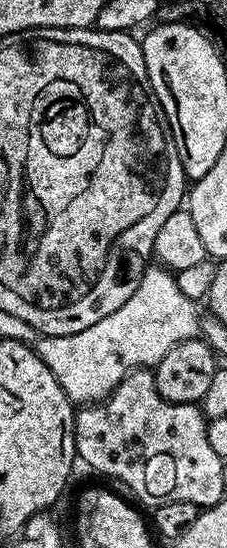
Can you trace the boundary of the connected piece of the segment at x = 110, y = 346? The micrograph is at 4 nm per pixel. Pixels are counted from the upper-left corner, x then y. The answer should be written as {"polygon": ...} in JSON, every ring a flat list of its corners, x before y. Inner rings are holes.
{"polygon":[[146,267,145,276,137,281,135,294,127,298,107,318,99,318,95,326,87,326,87,330,79,330,79,334,63,334,62,336,41,336,35,344,37,357,41,359,55,374,59,386,67,394,74,405,85,406,90,402,100,402,109,393,121,385,121,379,134,370,149,370,163,359,177,344,185,340,198,339,201,316,197,312,198,305,187,294,177,288,177,278,172,271,164,267]]}

